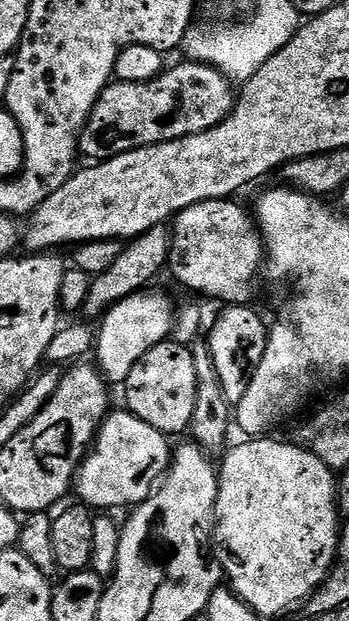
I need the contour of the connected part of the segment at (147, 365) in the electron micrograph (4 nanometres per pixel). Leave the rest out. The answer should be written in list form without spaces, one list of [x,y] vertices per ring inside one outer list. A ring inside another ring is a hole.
[[[166,341],[155,345],[131,369],[126,377],[124,406],[135,417],[147,421],[151,429],[159,429],[164,435],[176,437],[190,430],[195,413],[195,357],[186,344]]]

